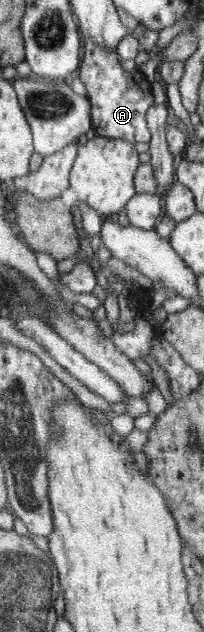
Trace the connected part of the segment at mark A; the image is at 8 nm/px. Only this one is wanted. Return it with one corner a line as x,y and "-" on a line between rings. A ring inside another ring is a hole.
84,35
86,54
82,70
77,76
87,91
88,99
94,105
94,127
96,136
110,139
123,139
135,145
150,143
153,134
146,121
146,115
154,106
152,85
137,71
125,71
120,64
115,47
99,47
95,39

